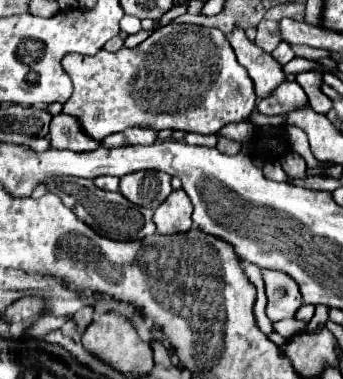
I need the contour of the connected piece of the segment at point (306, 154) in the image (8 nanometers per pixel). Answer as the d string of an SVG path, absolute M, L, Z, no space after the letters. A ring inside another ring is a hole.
M287 126L285 130L287 141L289 141L290 147L293 151L305 159L308 168L321 165L321 163L318 162L315 157L313 157L307 135L303 130L295 126Z

